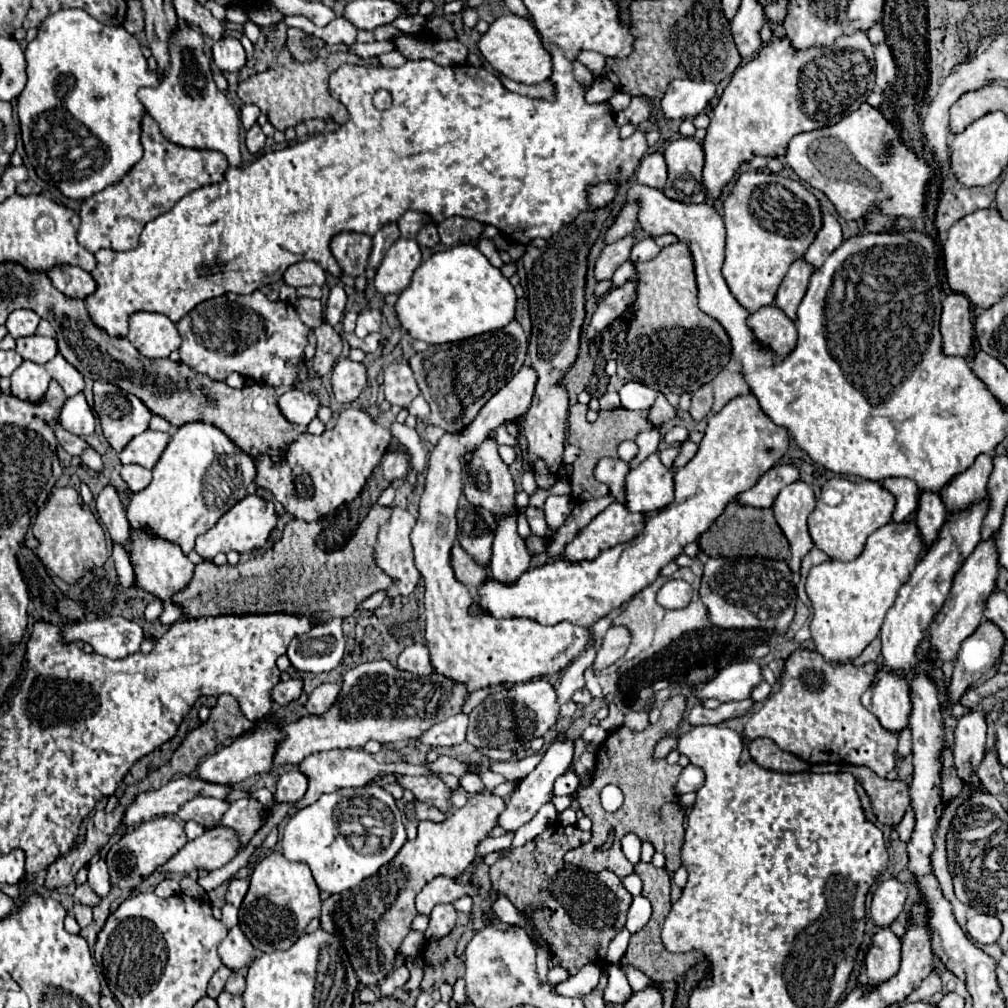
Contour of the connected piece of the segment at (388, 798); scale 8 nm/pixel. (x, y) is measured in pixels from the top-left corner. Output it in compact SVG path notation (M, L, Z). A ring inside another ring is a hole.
M372 783L360 789L338 789L338 793L326 793L314 805L308 805L292 815L282 833L282 853L288 861L306 863L320 891L342 893L356 887L362 879L374 875L382 865L386 865L400 851L404 841L406 831L402 831L402 813L398 811L392 795ZM370 799L382 801L382 805L386 807L386 819L376 819L376 841L364 839L364 845L352 845L342 833L340 811L344 805L370 809Z

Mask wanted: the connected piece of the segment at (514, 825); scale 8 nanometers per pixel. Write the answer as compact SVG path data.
M556 737L556 739L546 747L544 757L542 757L542 761L536 765L536 769L534 769L532 773L528 773L528 775L522 779L522 783L514 789L514 793L512 793L512 797L510 797L510 801L508 801L508 805L506 805L506 809L502 811L502 815L500 815L500 819L498 819L498 825L502 825L506 831L516 831L518 827L526 825L526 823L538 813L538 809L554 797L552 785L554 785L556 777L560 777L562 773L566 773L566 771L570 769L572 757L574 757L574 741L568 739L568 737L562 737L562 739Z

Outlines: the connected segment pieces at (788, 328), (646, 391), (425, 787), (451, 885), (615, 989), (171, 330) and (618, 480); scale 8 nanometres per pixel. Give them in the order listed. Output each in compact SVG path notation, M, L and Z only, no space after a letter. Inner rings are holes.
M774 305L758 309L748 317L748 327L754 333L754 339L772 351L774 363L780 363L796 347L796 327L794 323Z
M626 381L618 393L622 399L622 407L626 409L648 409L656 399L654 389L636 381Z
M400 775L396 779L402 789L408 789L414 793L414 797L426 805L432 805L444 813L452 811L452 789L444 785L444 781L438 775Z
M434 877L418 893L416 909L418 913L430 915L432 907L438 903L452 903L464 895L474 897L476 893L478 893L478 887L472 881L458 883L458 877Z
M610 965L606 971L608 971L608 987L604 991L604 1001L612 1005L624 1003L630 997L630 993L634 993L626 975L618 969L618 965Z
M134 313L130 317L128 341L144 357L168 357L172 351L178 351L182 339L176 325L160 313Z
M602 459L596 469L594 475L598 481L606 483L610 487L610 495L618 501L624 503L626 495L624 495L624 481L626 481L626 473L628 473L628 465L622 459Z

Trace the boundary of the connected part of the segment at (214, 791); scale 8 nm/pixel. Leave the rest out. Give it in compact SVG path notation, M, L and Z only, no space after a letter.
M180 777L172 779L158 791L140 793L136 801L126 809L126 825L138 825L158 815L174 815L186 801L194 797L216 797L226 799L232 791L232 785L214 785L202 781L200 777Z

